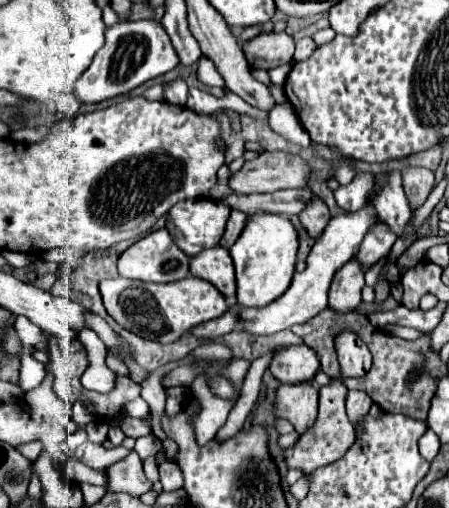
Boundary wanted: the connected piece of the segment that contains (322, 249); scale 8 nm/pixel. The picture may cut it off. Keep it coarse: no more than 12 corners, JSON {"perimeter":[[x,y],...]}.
{"perimeter":[[368,205],[330,219],[306,269],[266,307],[242,307],[240,329],[272,335],[328,307],[334,273],[376,225]]}

